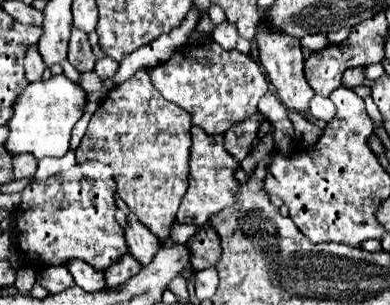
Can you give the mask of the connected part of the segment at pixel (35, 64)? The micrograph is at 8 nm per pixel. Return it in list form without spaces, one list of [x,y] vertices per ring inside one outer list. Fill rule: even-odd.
[[[30,47],[28,49],[28,55],[26,55],[26,79],[30,83],[40,81],[44,69],[46,69],[46,65],[42,61],[42,55],[38,53],[38,47]]]

